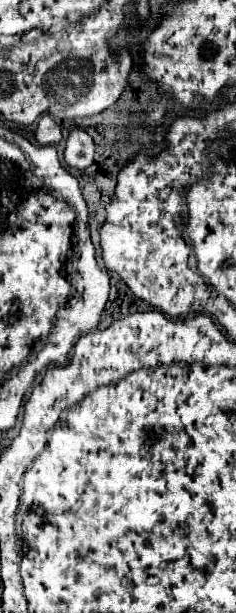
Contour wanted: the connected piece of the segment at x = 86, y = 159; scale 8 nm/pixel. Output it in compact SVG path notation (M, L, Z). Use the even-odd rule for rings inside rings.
M84 129L70 131L66 141L64 161L74 169L86 169L94 163L94 141Z

